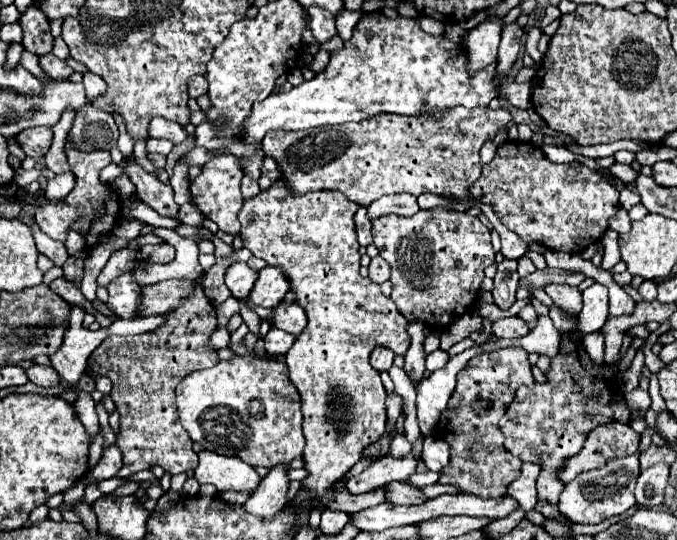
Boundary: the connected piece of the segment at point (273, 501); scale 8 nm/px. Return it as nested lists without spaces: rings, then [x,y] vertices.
[[[277,465],[269,471],[269,475],[259,483],[253,495],[245,501],[245,511],[257,515],[259,519],[273,519],[287,503],[285,493],[289,487],[289,479],[285,477],[287,465]]]

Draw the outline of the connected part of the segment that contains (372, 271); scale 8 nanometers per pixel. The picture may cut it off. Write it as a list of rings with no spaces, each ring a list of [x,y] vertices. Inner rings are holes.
[[[377,255],[377,257],[371,259],[371,263],[369,263],[369,279],[373,283],[379,283],[379,285],[385,283],[389,279],[389,273],[391,273],[391,267],[383,257]]]

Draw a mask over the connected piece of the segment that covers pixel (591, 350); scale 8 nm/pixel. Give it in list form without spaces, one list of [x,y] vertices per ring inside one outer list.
[[[599,333],[585,335],[583,337],[583,347],[585,347],[585,351],[589,353],[589,357],[591,357],[591,361],[595,365],[605,365],[605,359],[603,359],[603,337]]]

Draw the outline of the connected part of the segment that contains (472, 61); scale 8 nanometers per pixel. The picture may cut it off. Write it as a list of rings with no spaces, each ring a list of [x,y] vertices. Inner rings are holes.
[[[487,19],[469,31],[467,37],[467,63],[469,71],[477,73],[497,63],[497,49],[501,39],[501,19]]]

